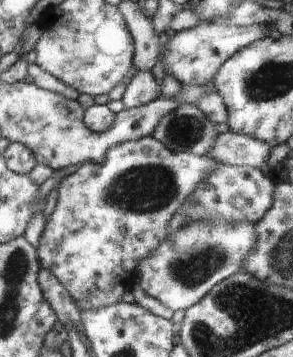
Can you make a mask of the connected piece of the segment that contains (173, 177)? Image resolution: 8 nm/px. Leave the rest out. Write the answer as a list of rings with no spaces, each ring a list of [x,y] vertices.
[[[153,135],[140,138],[139,140],[130,140],[110,146],[105,153],[105,158],[100,162],[86,162],[76,172],[69,176],[63,177],[57,190],[57,203],[54,212],[51,212],[46,219],[43,234],[41,235],[39,244],[36,246],[36,255],[38,256],[40,266],[49,270],[51,274],[65,287],[70,294],[79,310],[98,309],[99,307],[108,307],[121,302],[123,294],[132,288],[135,271],[138,264],[146,259],[149,255],[153,255],[157,247],[167,239],[169,220],[177,210],[180,210],[184,203],[188,200],[191,191],[197,186],[197,183],[216,165],[212,158],[207,155],[200,157],[183,151],[175,152],[168,149],[162,142],[155,140]]]

